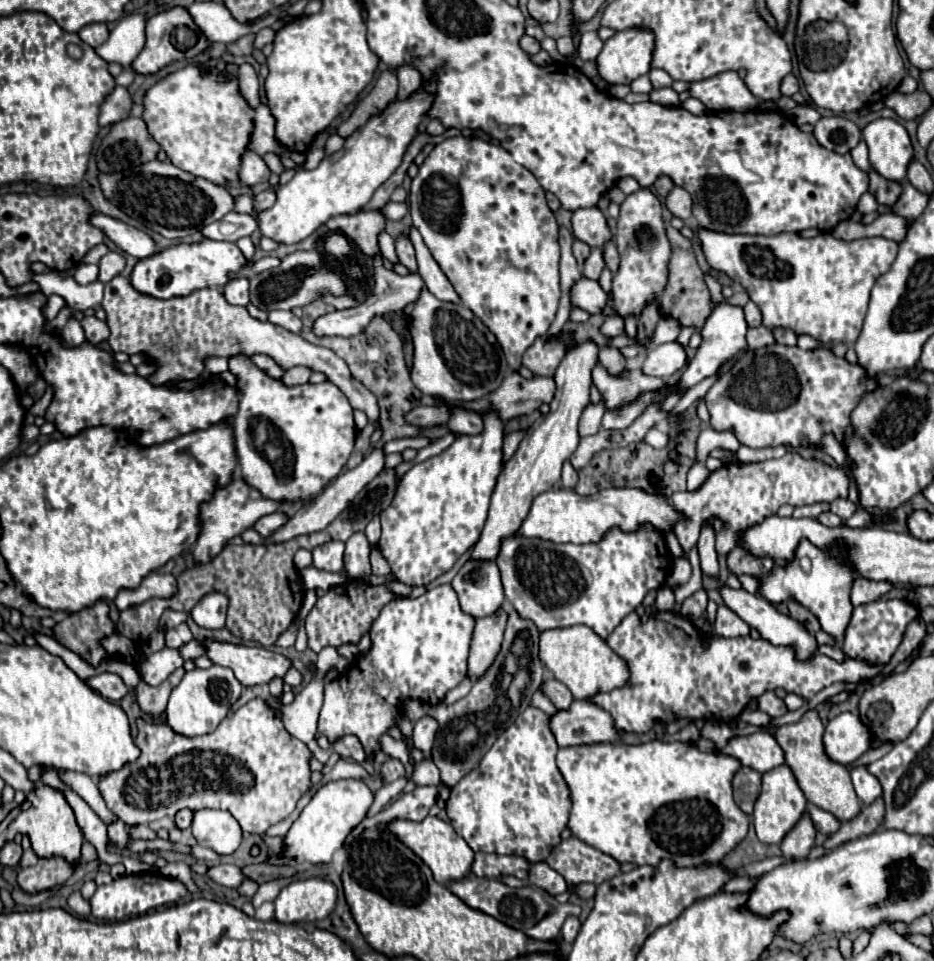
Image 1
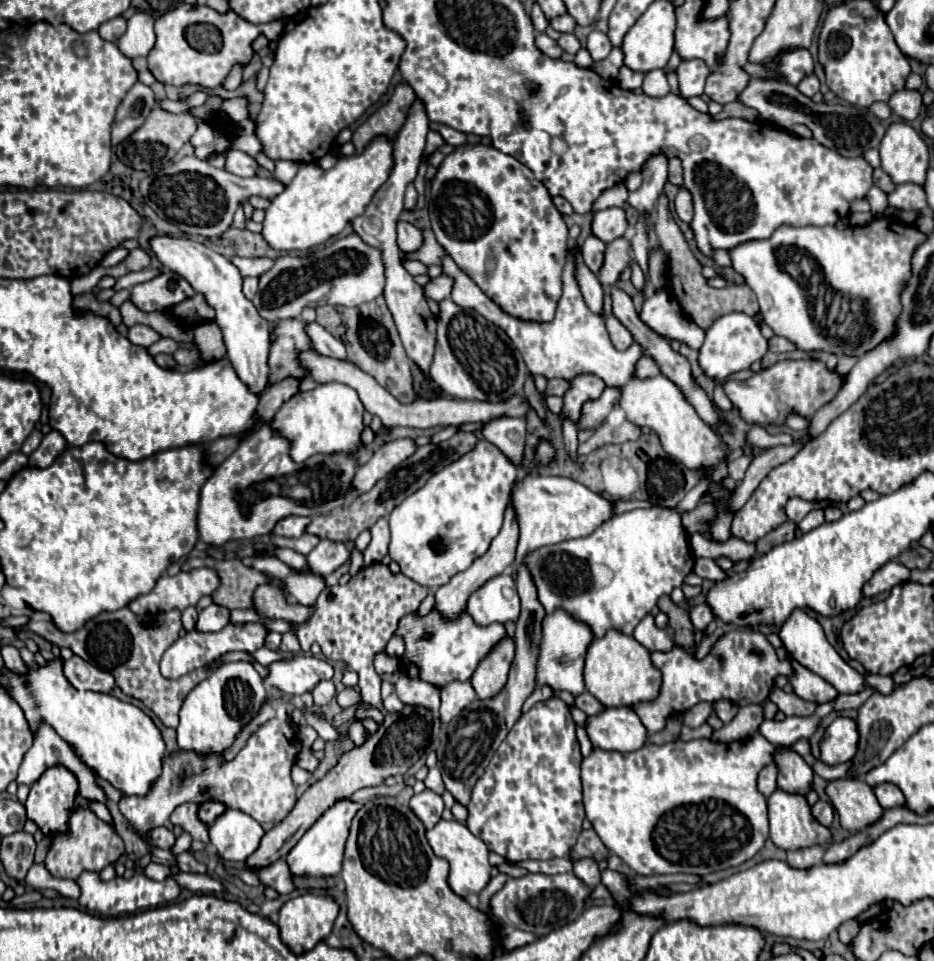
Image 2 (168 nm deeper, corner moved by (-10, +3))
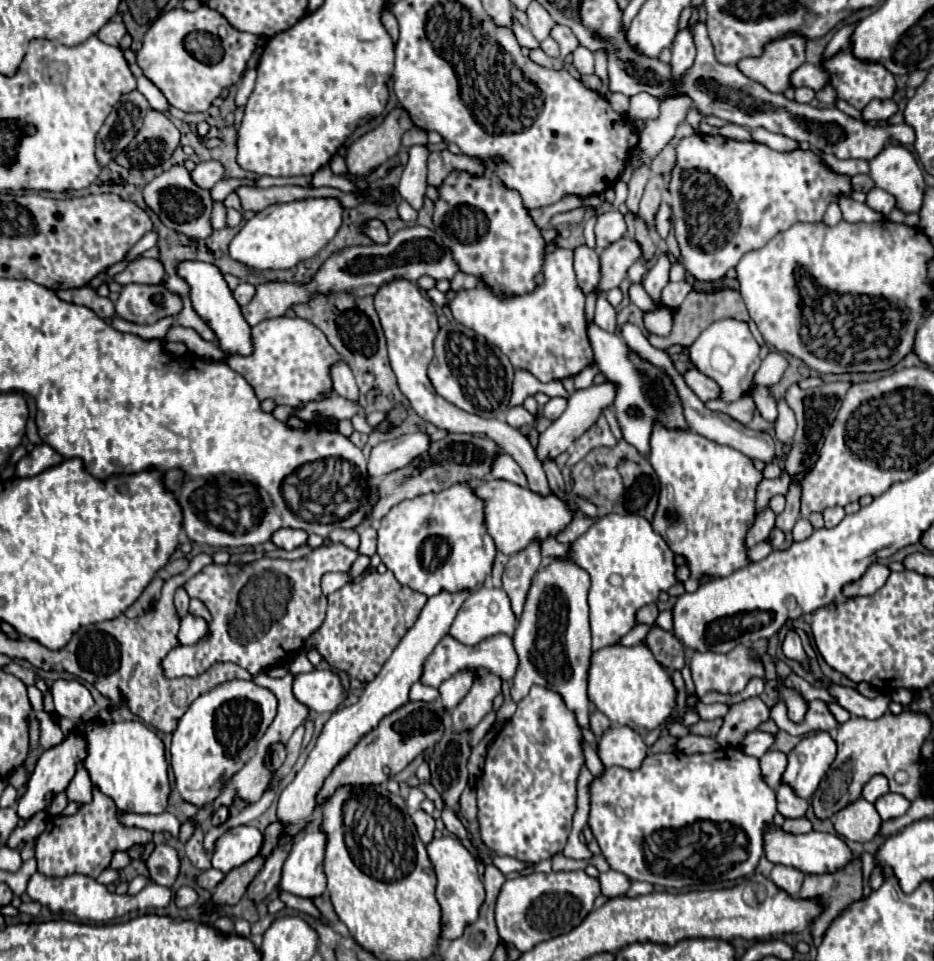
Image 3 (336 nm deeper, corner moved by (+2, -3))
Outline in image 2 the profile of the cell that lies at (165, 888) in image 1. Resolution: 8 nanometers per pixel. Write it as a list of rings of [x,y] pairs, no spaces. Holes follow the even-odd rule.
[[[82,872],[76,882],[82,888],[80,904],[86,906],[86,908],[90,908],[90,910],[100,912],[102,916],[134,914],[138,910],[148,910],[148,908],[170,904],[170,902],[174,902],[180,896],[180,886],[172,878],[156,882],[156,880],[150,880],[150,878],[142,876],[142,874],[134,874],[130,880],[126,880],[126,878],[114,878],[110,882],[102,882],[96,872]]]

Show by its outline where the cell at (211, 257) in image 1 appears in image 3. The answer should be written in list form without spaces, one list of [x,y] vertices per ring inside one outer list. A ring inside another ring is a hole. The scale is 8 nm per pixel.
[[[128,284],[116,302],[116,314],[134,324],[154,324],[166,316],[178,316],[182,300],[164,286]]]

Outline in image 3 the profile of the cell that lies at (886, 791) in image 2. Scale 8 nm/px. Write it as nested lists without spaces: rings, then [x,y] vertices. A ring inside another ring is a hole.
[[[888,792],[884,798],[878,798],[878,802],[874,806],[876,806],[878,814],[882,816],[882,820],[890,820],[890,818],[902,816],[908,810],[910,802],[904,796],[900,796],[900,794]]]

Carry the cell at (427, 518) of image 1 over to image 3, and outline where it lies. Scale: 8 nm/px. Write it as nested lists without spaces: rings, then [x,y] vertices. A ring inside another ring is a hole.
[[[450,486],[438,494],[424,494],[412,500],[404,500],[394,506],[384,518],[378,530],[378,554],[388,570],[394,572],[396,580],[410,586],[426,596],[436,596],[440,592],[476,592],[492,572],[496,558],[496,546],[488,532],[484,530],[482,502],[472,494],[472,486]]]

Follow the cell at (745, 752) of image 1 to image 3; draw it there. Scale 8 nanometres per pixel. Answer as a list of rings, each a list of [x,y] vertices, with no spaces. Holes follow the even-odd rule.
[[[784,784],[778,786],[776,800],[778,800],[778,812],[784,818],[804,818],[806,816],[808,802],[802,798],[796,798],[796,794],[792,794],[792,790],[788,790],[788,786],[784,786]]]

